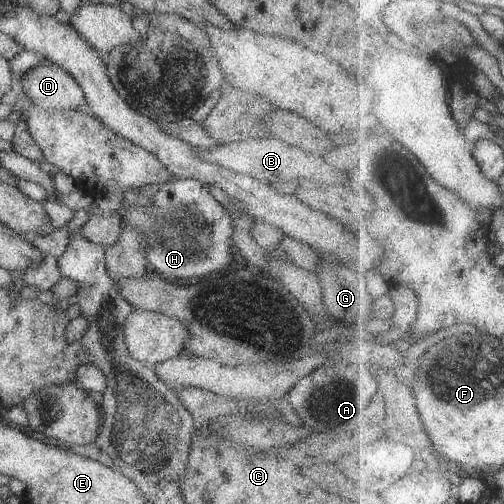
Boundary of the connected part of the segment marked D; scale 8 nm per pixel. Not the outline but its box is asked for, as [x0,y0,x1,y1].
[20,62,85,110]

